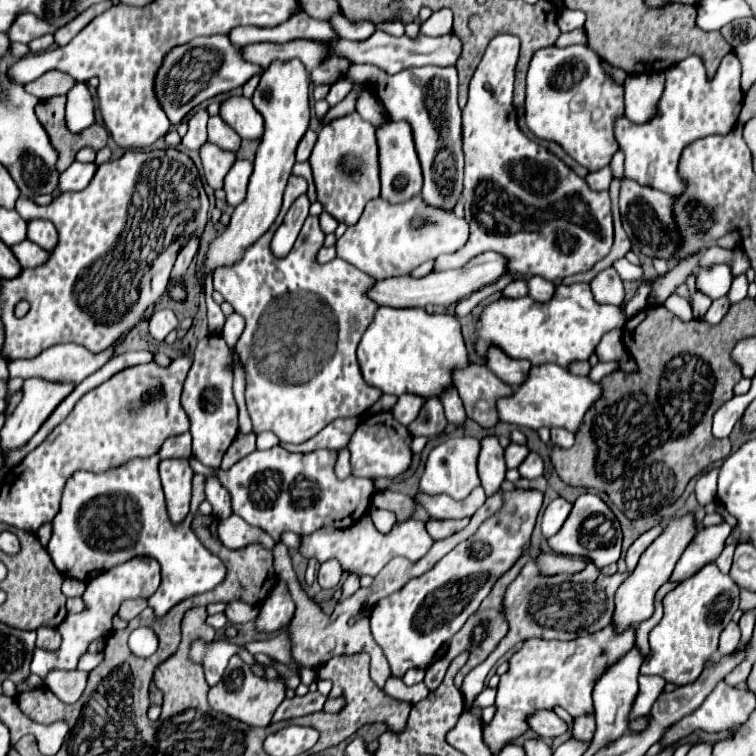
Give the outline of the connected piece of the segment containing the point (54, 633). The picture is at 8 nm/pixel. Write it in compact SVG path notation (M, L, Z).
M39 627L37 629L37 647L45 651L53 651L61 643L61 633L53 627Z

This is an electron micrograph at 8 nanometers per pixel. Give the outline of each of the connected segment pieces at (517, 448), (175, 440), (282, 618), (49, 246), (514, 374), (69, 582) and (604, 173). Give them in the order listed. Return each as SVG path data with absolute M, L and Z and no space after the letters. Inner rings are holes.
M511 443L511 445L505 449L505 463L507 463L507 469L517 469L517 467L525 461L527 455L529 455L527 445Z
M183 433L183 435L177 435L177 437L169 437L169 441L165 441L165 447L161 447L161 453L159 457L161 459L189 459L193 453L191 453L191 435L189 433Z
M279 583L259 607L257 631L271 633L271 631L283 629L293 619L293 613L295 613L295 605L287 591L287 585Z
M35 219L35 221L29 221L29 227L27 227L27 239L37 243L39 247L43 247L45 251L53 251L57 247L57 229L51 221L45 221L45 219Z
M491 349L489 359L487 359L487 367L507 385L515 387L525 383L527 375L529 375L529 361L517 361L517 359L509 359L505 353L501 353L501 349Z
M71 577L65 579L65 583L63 583L63 595L65 597L81 597L83 591L85 591L85 583L71 579Z
M605 167L601 171L595 171L595 173L589 173L585 177L585 181L589 183L591 189L595 191L603 191L603 189L609 189L611 181L613 181L613 173L611 173L611 167Z

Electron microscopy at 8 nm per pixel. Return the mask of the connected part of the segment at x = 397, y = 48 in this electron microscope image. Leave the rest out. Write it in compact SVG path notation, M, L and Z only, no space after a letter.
M377 31L373 37L369 37L367 41L347 41L341 39L341 53L345 53L345 57L349 57L353 63L369 63L375 65L379 69L383 69L389 75L395 75L407 67L423 67L423 65L455 65L459 53L461 53L461 41L457 35L447 33L441 37L427 37L427 35L419 35L417 39L409 39L407 35L403 37L393 37L389 33Z

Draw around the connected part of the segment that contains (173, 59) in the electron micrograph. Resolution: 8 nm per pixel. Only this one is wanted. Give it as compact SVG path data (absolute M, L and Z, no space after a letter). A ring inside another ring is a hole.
M225 35L197 37L185 45L173 47L165 55L163 65L155 75L155 95L171 125L179 125L195 105L245 85L245 81L257 73L261 73L261 69L257 69L257 65L241 61L239 47L233 47Z

